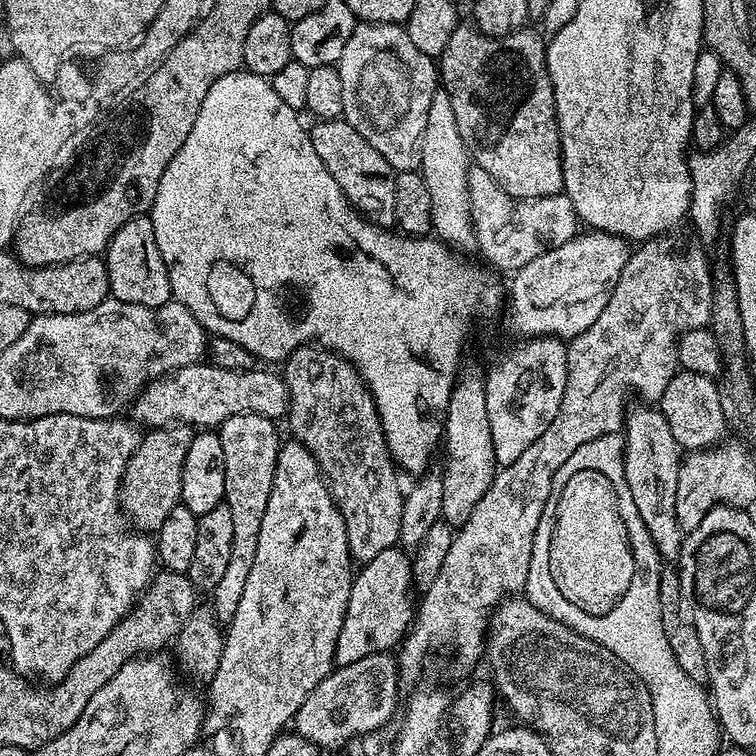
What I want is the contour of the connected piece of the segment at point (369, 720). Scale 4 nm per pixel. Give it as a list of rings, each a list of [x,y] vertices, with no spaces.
[[[375,652],[366,658],[358,658],[358,662],[350,662],[333,667],[332,672],[302,702],[294,721],[295,735],[306,738],[321,750],[335,750],[349,742],[355,741],[356,736],[368,736],[376,732],[396,712],[396,695],[400,692],[402,681],[400,669],[395,655],[388,652]]]

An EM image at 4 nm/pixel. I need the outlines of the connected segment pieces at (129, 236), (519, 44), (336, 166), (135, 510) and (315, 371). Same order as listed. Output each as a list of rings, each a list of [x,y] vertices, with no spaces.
[[[151,215],[136,216],[112,235],[106,249],[108,291],[111,299],[157,308],[172,300],[172,287],[158,242],[154,238]]]
[[[471,23],[456,25],[446,50],[438,58],[438,80],[442,91],[454,106],[458,134],[468,147],[475,167],[486,170],[506,194],[519,200],[537,200],[543,196],[559,196],[564,191],[560,131],[556,121],[554,86],[546,66],[546,40],[539,31],[521,30],[508,36],[485,36]]]
[[[347,119],[322,120],[313,125],[310,128],[310,135],[314,150],[318,150],[318,158],[322,158],[326,170],[330,170],[342,194],[346,194],[352,207],[361,216],[381,228],[391,229],[396,223],[394,210],[396,172],[390,166],[390,162],[381,160],[378,150],[370,146],[370,142],[366,142],[366,138],[362,138],[362,134],[358,134],[358,130],[354,130],[354,126]]]
[[[170,424],[167,428],[154,428],[143,433],[120,484],[120,507],[133,529],[145,534],[159,532],[162,522],[166,522],[166,514],[180,503],[182,464],[186,462],[186,450],[190,450],[193,435],[193,429],[186,424]]]
[[[305,346],[294,350],[282,368],[288,388],[286,421],[291,439],[314,454],[346,524],[348,552],[356,562],[378,558],[382,550],[397,547],[405,493],[402,488],[400,492],[401,477],[388,452],[372,393],[356,367],[330,348]]]

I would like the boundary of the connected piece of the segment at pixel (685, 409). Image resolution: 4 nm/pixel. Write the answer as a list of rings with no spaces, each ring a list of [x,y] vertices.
[[[680,370],[672,377],[658,408],[670,426],[678,446],[685,451],[697,451],[715,447],[728,427],[722,414],[719,385],[711,376]]]

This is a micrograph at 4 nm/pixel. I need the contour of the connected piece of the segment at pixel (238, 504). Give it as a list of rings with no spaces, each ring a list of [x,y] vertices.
[[[234,414],[234,418],[226,418],[226,422],[222,422],[218,429],[222,442],[222,458],[226,462],[224,503],[230,506],[230,514],[234,518],[234,547],[230,550],[230,562],[226,565],[226,574],[222,582],[218,582],[218,586],[210,594],[210,603],[216,610],[216,619],[221,622],[234,618],[238,602],[242,598],[242,590],[246,586],[246,578],[250,578],[250,566],[254,566],[254,554],[258,550],[258,530],[262,530],[262,514],[266,514],[266,502],[270,502],[278,450],[282,443],[282,435],[280,436],[276,427],[277,421],[262,414]]]

